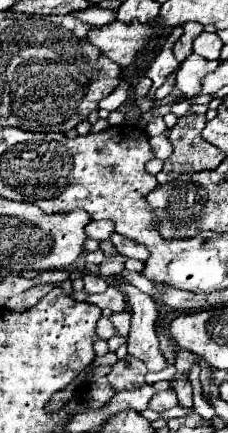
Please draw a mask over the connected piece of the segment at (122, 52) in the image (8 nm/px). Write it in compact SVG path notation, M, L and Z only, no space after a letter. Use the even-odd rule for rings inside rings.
M110 22L100 28L92 28L86 34L86 40L100 48L104 56L114 60L120 66L128 66L136 60L136 56L146 48L146 42L154 36L154 32L140 22Z

